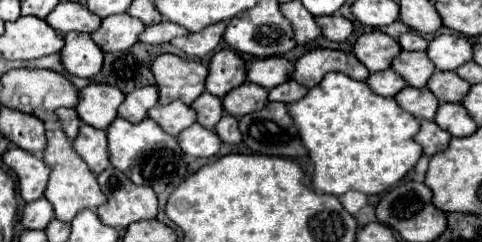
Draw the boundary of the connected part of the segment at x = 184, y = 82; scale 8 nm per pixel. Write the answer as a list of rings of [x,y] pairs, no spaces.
[[[160,54],[152,64],[152,72],[154,72],[156,84],[160,88],[160,104],[170,104],[174,100],[192,104],[204,92],[204,80],[208,76],[208,68],[202,62],[184,60],[176,54]]]

